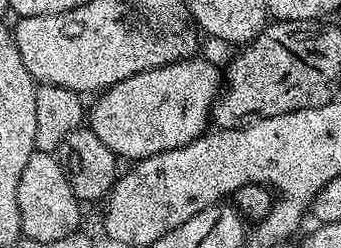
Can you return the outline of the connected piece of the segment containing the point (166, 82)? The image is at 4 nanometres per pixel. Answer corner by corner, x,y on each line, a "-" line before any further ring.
190,56
139,72
98,93
87,110
87,125
118,159
140,160
183,148
206,133
223,89
223,70
205,58

